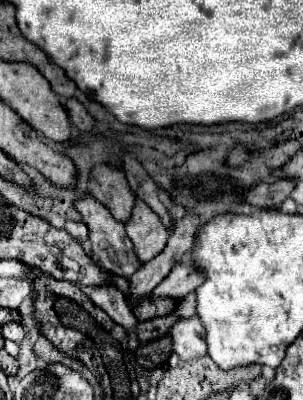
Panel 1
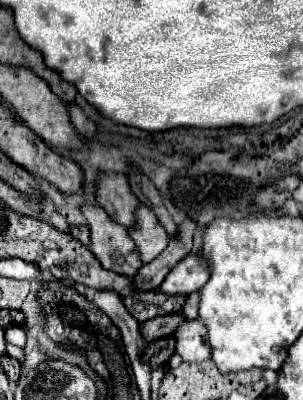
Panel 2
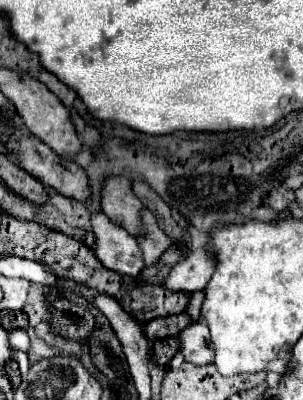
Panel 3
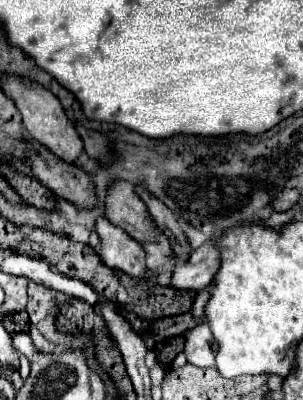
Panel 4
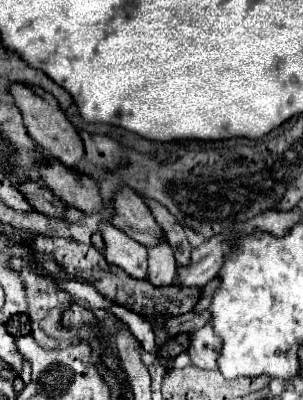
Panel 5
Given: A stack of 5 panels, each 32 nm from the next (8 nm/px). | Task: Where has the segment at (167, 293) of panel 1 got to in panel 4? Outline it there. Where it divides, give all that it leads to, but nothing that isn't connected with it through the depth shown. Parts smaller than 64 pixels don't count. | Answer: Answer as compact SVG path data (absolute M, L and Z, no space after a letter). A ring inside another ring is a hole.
M210 240L204 246L190 252L190 258L186 262L176 262L170 288L176 290L202 290L212 282L212 276L218 270L218 254L216 242Z

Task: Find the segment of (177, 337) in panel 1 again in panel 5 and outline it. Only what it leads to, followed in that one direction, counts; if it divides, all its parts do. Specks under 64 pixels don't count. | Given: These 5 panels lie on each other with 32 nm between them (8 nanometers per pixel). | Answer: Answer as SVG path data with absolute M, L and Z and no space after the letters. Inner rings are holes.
M206 324L190 334L190 344L186 354L190 362L198 368L216 368L216 354L220 352L220 340L216 340L212 326Z

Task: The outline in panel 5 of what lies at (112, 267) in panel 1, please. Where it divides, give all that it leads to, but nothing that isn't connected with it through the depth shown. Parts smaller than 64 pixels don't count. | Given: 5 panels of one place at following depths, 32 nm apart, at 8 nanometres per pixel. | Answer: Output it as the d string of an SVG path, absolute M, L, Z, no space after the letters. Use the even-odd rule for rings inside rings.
M100 222L100 234L104 238L102 256L108 264L122 268L132 278L144 280L146 278L146 248L124 236L122 230L112 226L110 222Z

